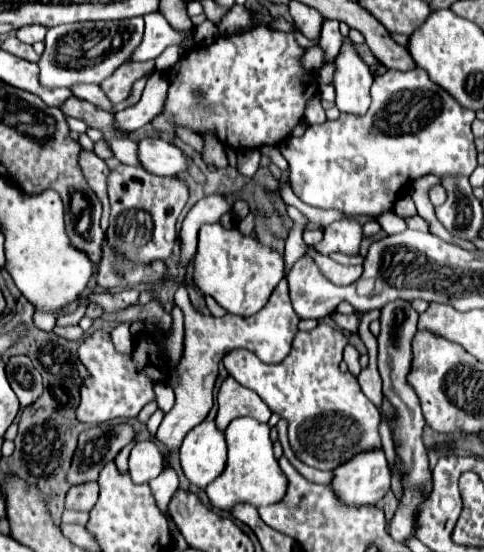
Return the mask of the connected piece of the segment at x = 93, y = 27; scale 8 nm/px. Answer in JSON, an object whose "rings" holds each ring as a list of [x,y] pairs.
{"rings":[[[143,20],[77,22],[51,26],[45,36],[45,52],[39,58],[39,82],[45,88],[71,88],[75,84],[101,84],[121,64],[129,62],[143,40]]]}

